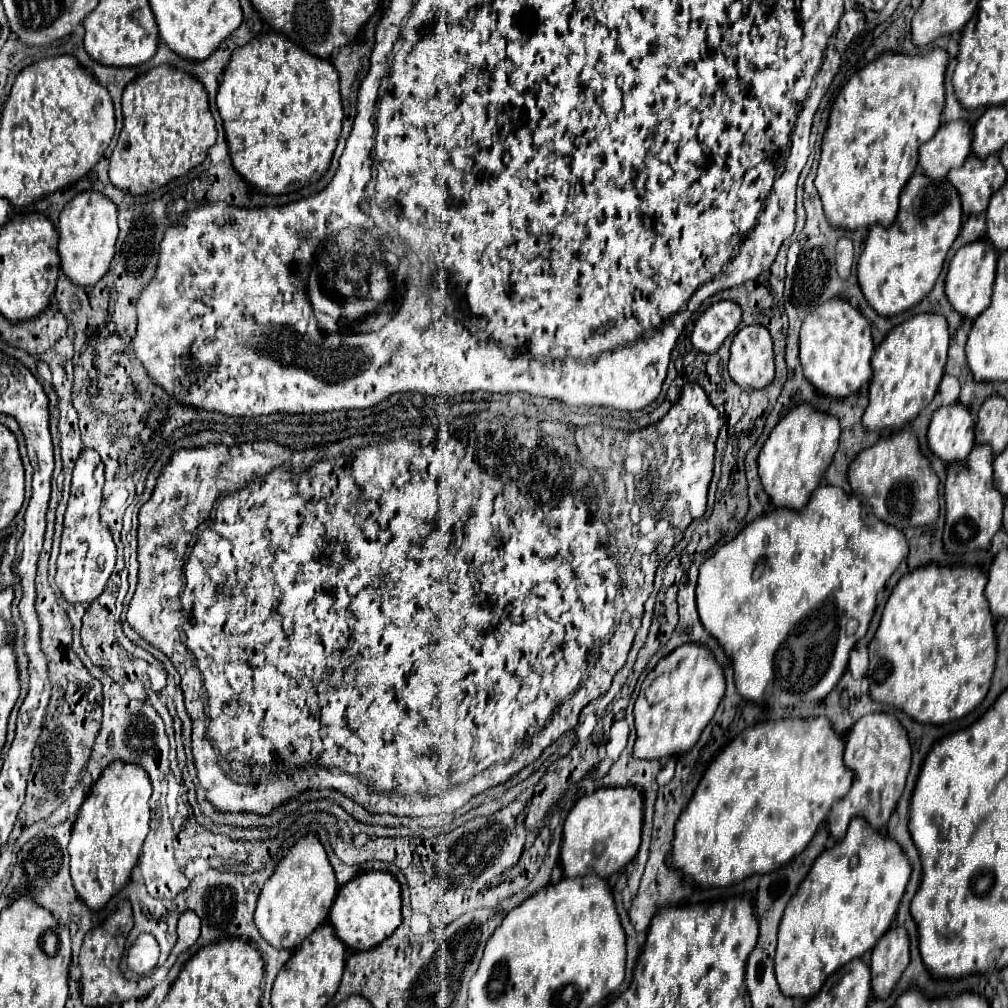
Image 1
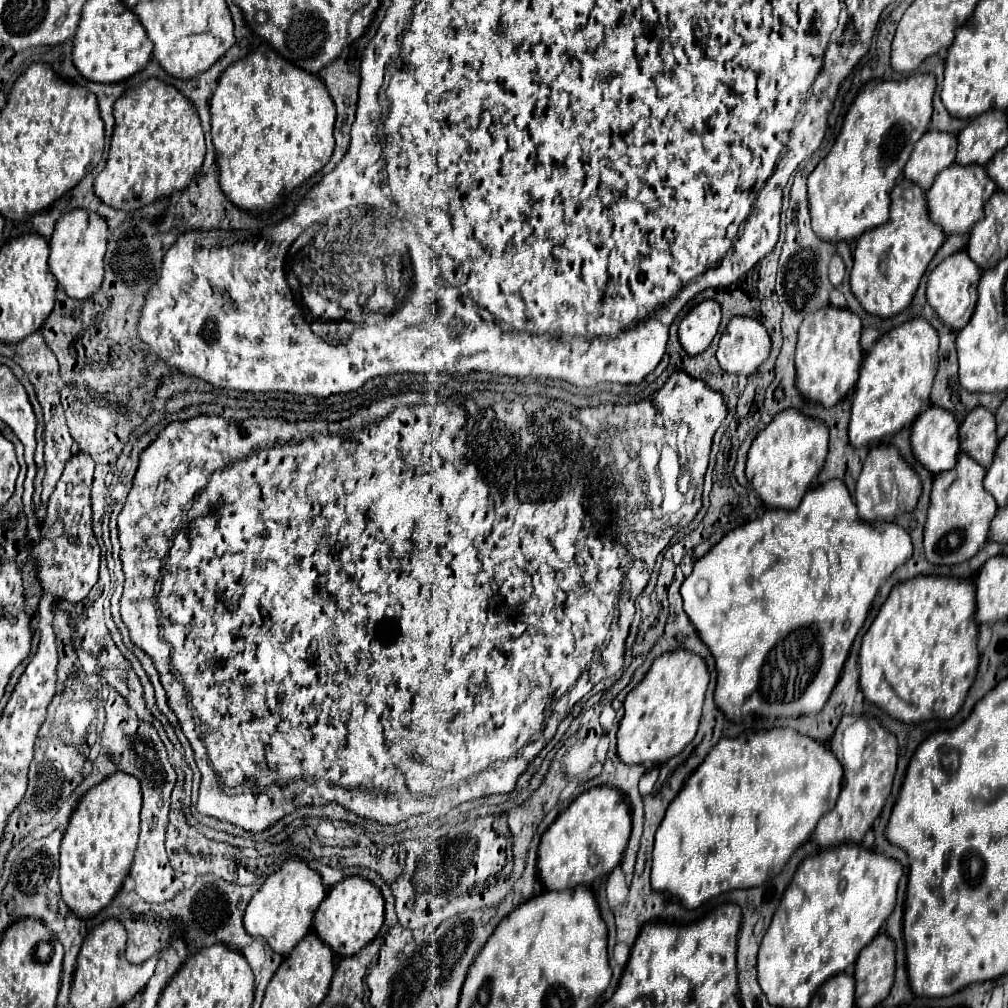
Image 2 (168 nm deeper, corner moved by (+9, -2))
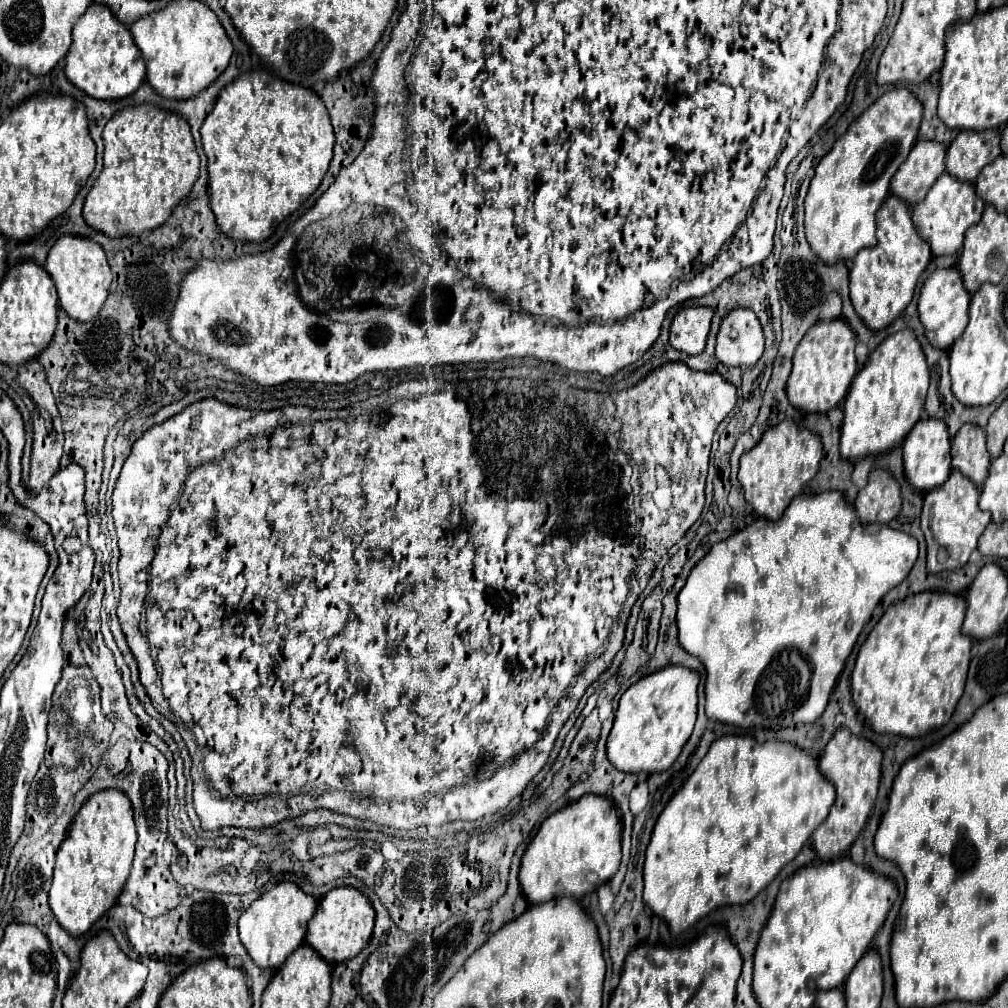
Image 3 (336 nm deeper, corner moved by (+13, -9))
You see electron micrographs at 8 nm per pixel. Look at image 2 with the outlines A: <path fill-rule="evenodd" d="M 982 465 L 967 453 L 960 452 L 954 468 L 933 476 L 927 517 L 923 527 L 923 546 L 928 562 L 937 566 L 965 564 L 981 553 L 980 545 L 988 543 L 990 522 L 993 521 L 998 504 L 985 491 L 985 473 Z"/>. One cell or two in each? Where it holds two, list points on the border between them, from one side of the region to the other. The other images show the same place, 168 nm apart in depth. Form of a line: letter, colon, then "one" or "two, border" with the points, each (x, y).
A: one

